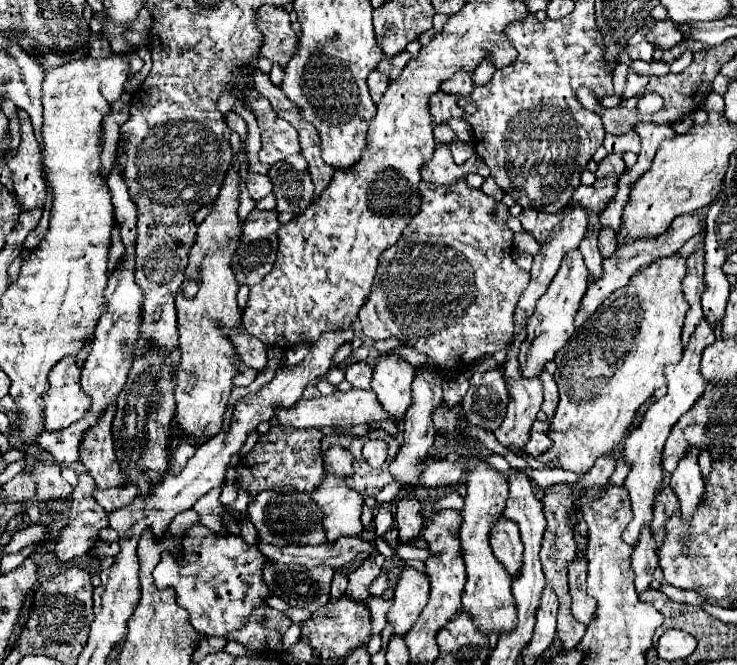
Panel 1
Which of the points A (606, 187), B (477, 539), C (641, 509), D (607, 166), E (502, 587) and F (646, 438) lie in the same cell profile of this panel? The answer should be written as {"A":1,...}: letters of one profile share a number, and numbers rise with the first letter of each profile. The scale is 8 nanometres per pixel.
{"A":1,"B":2,"C":3,"D":4,"E":2,"F":3}

